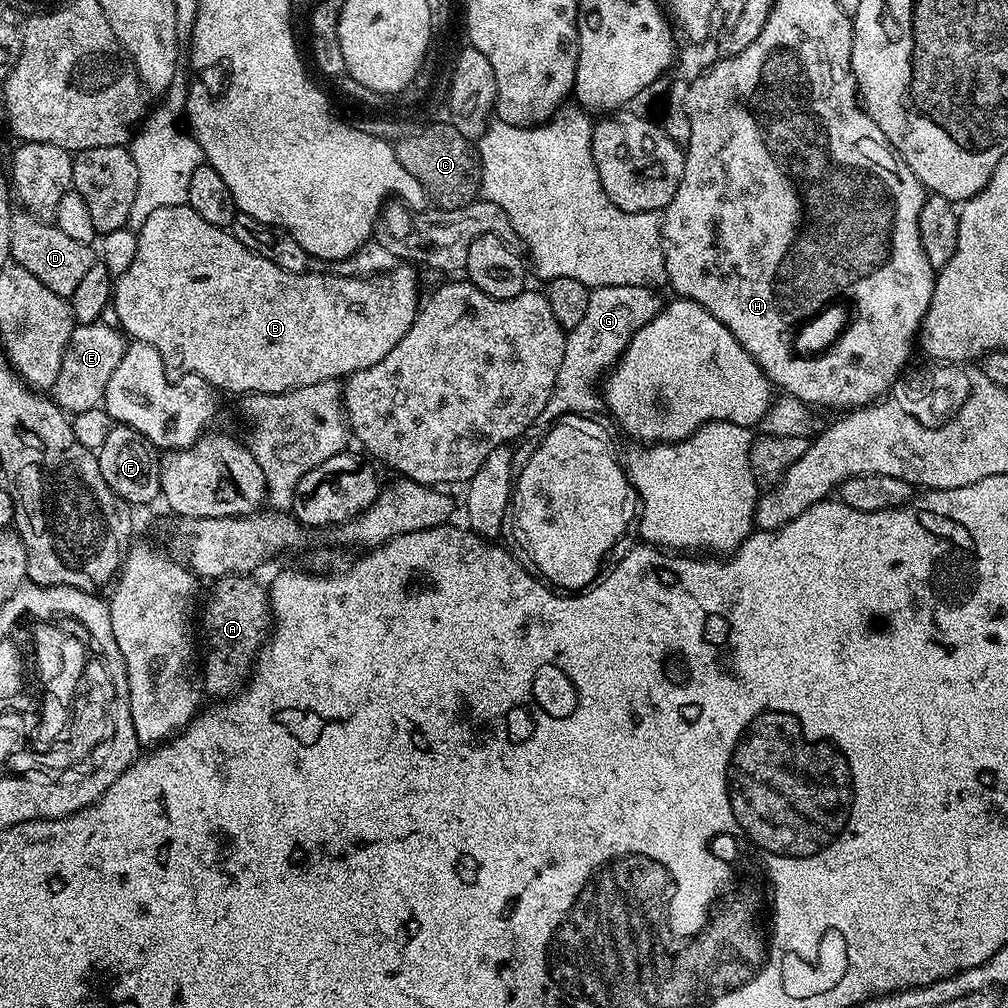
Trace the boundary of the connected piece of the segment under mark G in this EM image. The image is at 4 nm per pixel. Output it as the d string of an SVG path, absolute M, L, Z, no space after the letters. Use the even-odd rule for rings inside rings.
M602 286L591 289L586 315L564 337L562 366L558 366L558 378L554 382L550 402L546 402L546 410L542 410L540 415L541 425L551 426L561 416L569 414L592 414L596 407L601 407L602 396L598 385L605 373L615 369L630 338L634 338L637 330L660 311L662 300L656 295L653 289L642 286Z

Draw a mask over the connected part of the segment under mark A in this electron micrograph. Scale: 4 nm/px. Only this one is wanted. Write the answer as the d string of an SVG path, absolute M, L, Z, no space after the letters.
M237 574L234 576L222 576L211 585L212 593L208 601L203 601L202 611L198 616L198 632L204 635L204 648L202 644L202 656L204 652L204 664L202 660L202 688L212 698L231 698L245 687L251 673L253 664L256 663L256 655L264 647L272 624L272 608L268 604L268 588L256 581L252 574Z

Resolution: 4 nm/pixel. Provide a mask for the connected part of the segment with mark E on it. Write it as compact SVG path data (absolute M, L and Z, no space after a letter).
M104 323L76 324L72 329L62 366L58 370L58 378L50 389L51 399L55 400L56 405L66 414L101 407L106 386L110 382L110 374L114 374L118 362L122 362L126 347L125 333L111 323Z

